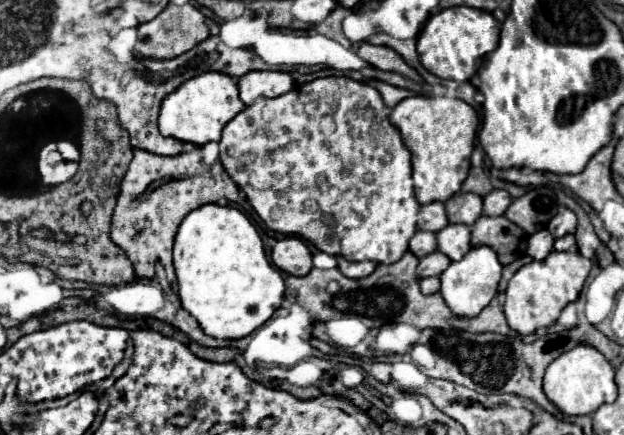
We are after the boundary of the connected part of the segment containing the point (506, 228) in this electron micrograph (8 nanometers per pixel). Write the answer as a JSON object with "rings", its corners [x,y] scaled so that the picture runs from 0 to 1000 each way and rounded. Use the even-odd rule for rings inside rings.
{"rings":[[[772,494],[756,517],[756,568],[782,563],[798,582],[804,609],[821,605],[843,577],[846,540],[811,499]]]}

